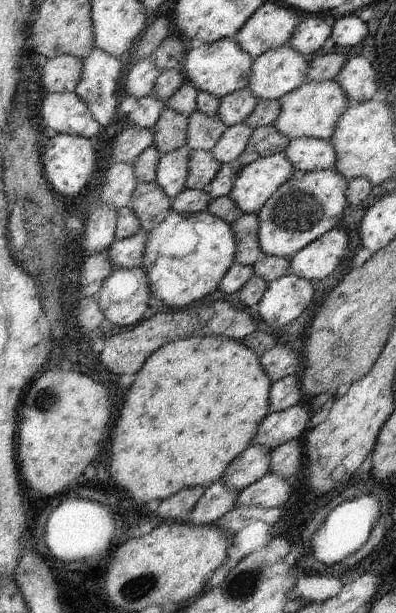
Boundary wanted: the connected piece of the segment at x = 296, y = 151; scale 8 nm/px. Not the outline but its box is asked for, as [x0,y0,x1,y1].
[284,138,336,172]

